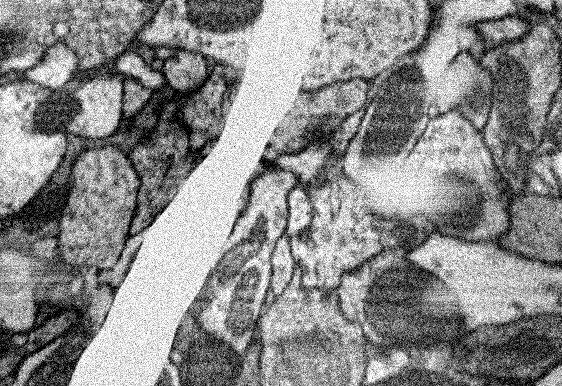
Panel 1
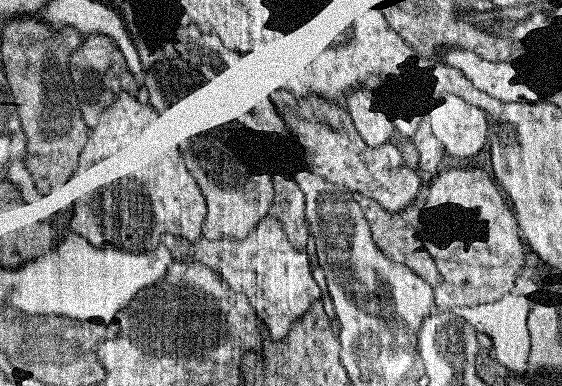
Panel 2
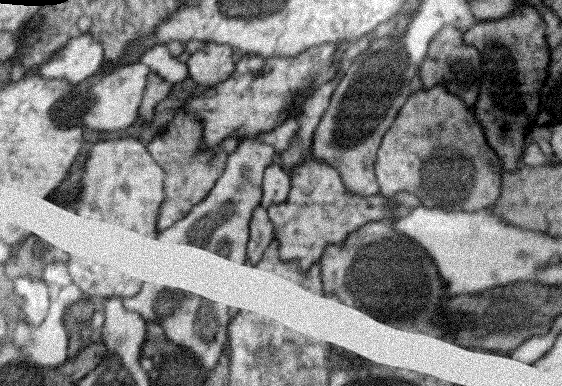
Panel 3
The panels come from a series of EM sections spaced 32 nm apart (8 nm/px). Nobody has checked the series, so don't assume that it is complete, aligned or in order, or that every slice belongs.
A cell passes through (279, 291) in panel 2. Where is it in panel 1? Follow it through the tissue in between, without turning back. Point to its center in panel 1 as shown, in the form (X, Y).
(342, 233)

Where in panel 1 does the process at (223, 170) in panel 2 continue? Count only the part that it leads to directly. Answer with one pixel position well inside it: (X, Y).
(395, 120)

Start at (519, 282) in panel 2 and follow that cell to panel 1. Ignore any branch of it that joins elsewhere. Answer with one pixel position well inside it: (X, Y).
(45, 249)

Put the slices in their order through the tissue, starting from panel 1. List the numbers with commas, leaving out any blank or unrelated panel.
1, 3, 2

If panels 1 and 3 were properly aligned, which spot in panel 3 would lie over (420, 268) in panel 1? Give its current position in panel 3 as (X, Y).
(403, 237)

